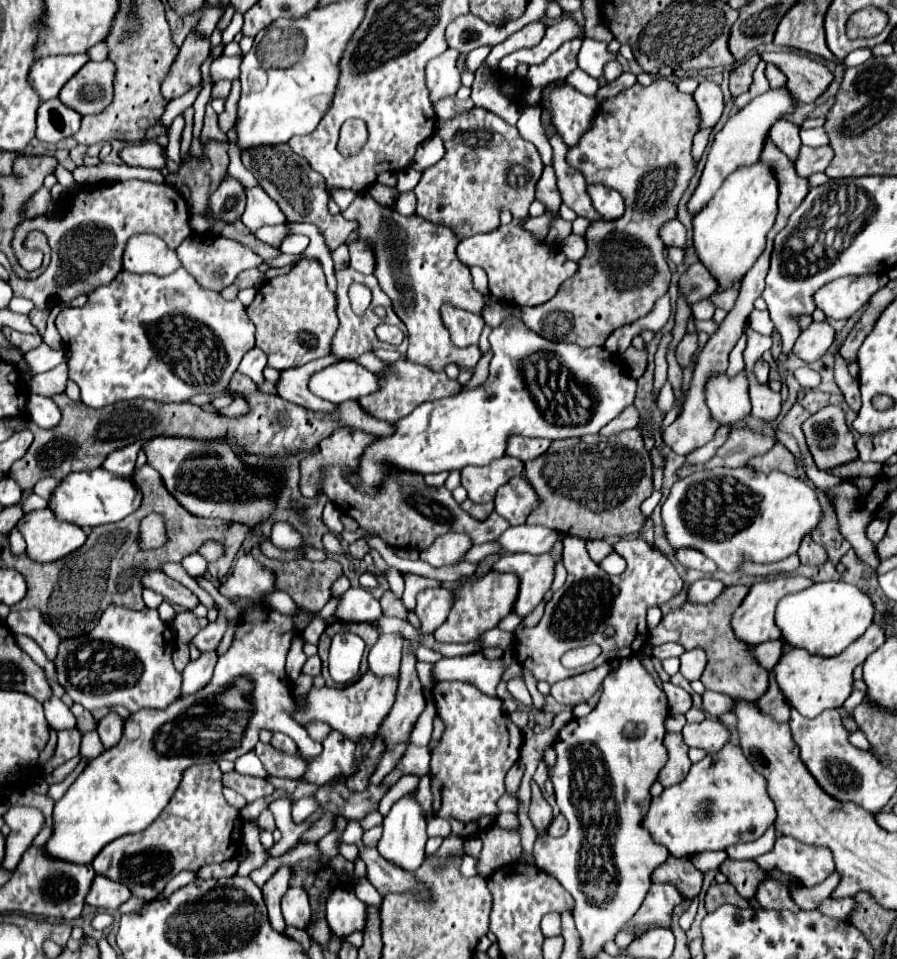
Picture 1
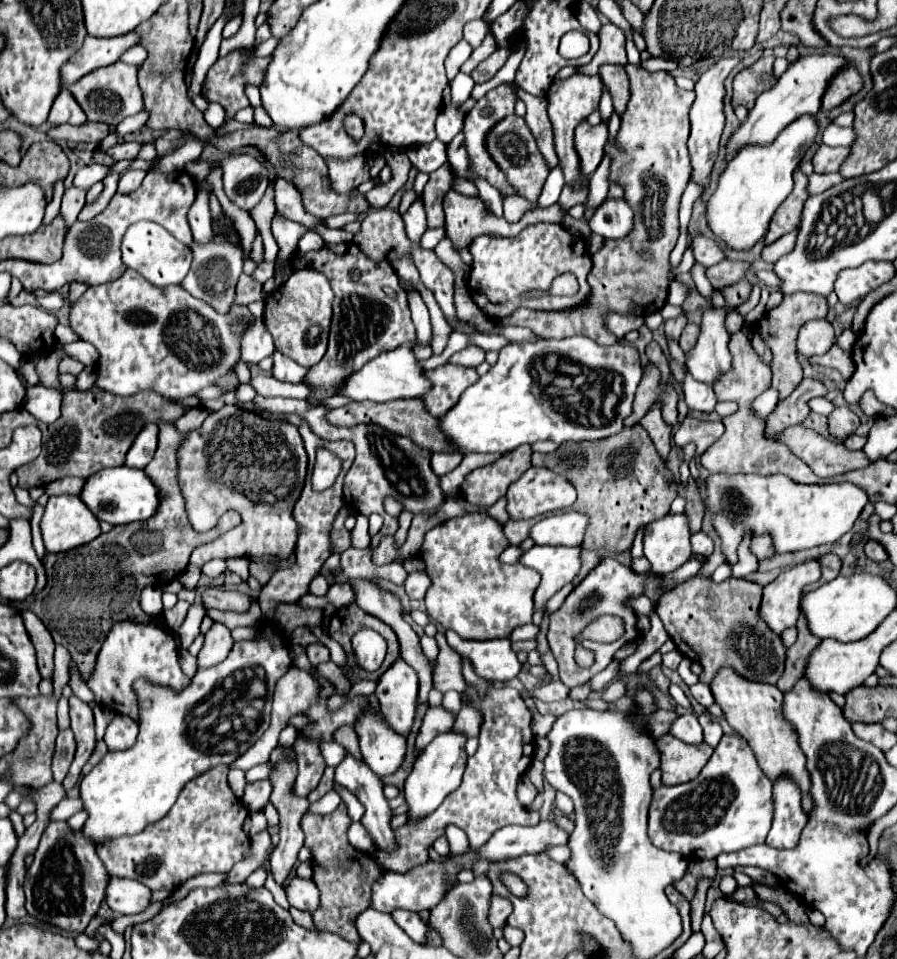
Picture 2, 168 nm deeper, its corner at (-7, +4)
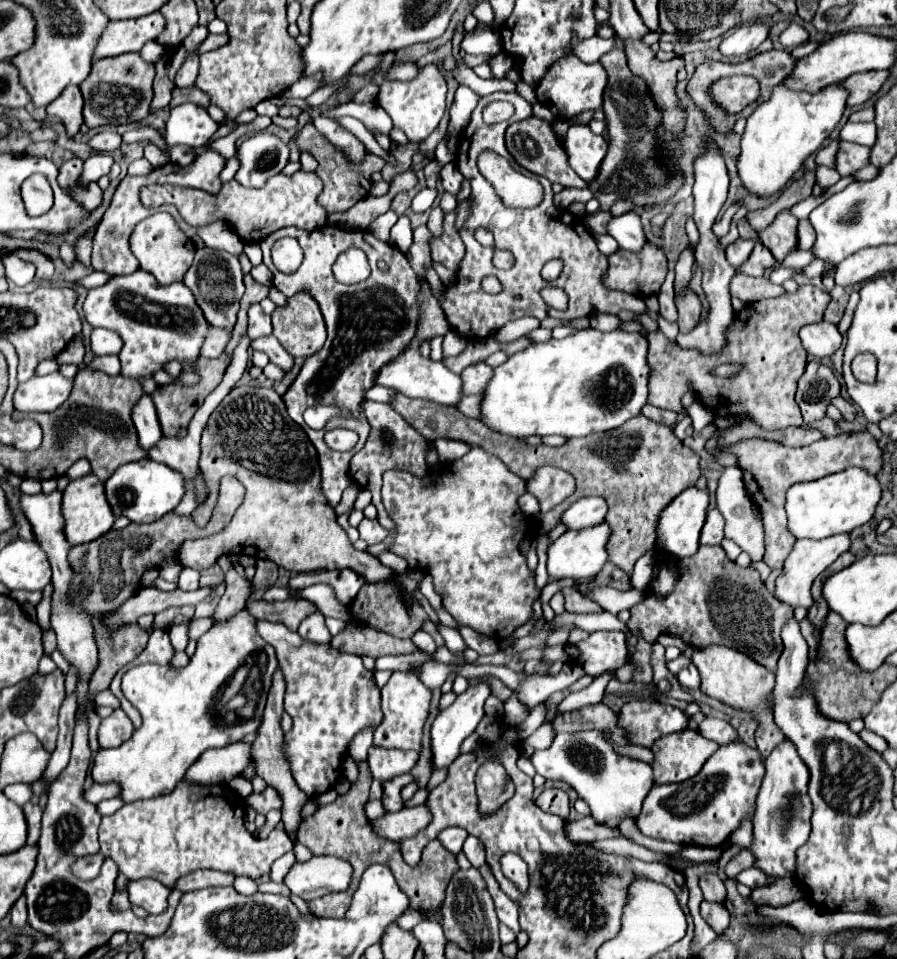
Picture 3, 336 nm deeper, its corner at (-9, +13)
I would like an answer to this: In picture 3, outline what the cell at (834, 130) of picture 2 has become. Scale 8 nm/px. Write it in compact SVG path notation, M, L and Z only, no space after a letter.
M848 122L840 130L840 138L846 142L856 142L856 144L872 148L876 142L876 124L874 122L862 122L862 124Z

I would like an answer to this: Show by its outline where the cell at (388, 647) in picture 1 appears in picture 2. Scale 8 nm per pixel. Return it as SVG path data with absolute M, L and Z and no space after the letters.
M398 657L378 679L376 697L380 701L386 721L404 737L412 727L412 719L416 713L416 695L416 671L406 661L402 661L402 657Z

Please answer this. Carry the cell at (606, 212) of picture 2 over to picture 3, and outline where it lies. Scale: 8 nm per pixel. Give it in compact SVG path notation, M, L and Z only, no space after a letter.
M630 210L622 216L616 216L610 224L608 224L608 234L616 238L616 242L620 244L622 250L628 252L640 252L646 244L646 236L640 224L640 216L638 212Z

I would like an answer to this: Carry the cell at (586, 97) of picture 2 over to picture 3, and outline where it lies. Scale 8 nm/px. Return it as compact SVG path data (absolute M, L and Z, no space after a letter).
M568 54L564 58L560 58L558 62L554 62L546 70L542 80L536 84L536 96L538 96L538 102L540 104L544 102L556 118L572 118L584 110L598 110L600 108L606 82L608 82L608 74L600 62L584 64L576 56Z

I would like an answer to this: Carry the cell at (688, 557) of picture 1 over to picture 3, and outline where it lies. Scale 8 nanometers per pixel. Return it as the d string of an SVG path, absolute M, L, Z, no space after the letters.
M714 508L708 512L706 524L700 534L700 544L720 544L724 538L724 516Z

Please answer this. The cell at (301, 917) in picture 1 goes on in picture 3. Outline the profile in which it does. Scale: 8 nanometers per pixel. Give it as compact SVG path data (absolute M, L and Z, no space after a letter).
M312 856L308 862L296 862L284 878L284 884L292 894L306 902L342 892L352 878L352 866L336 856Z

